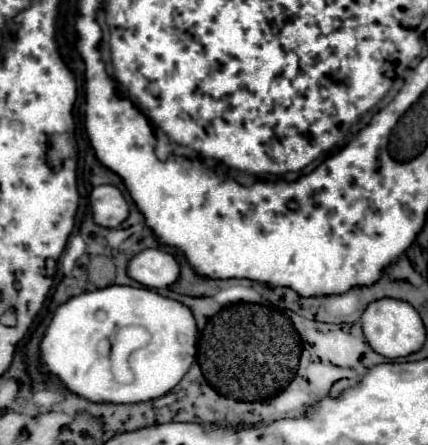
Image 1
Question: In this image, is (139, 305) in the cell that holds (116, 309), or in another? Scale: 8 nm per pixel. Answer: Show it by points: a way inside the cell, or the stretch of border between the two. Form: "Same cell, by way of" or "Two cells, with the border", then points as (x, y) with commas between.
Same cell, by way of (128, 307)

